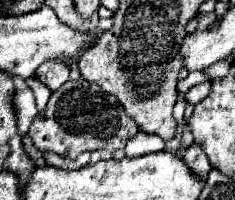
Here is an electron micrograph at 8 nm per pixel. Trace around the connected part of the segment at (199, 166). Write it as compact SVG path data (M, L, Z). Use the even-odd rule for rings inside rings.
M191 145L185 153L185 165L193 171L193 175L199 175L203 181L207 179L209 171L211 171L211 163L207 159L207 155L203 153L203 149L199 145Z

